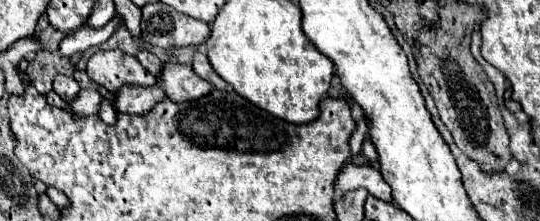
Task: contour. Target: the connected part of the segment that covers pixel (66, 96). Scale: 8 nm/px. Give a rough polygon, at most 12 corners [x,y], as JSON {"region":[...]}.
{"region":[[55,76],[53,90],[71,100],[81,90],[73,76]]}

